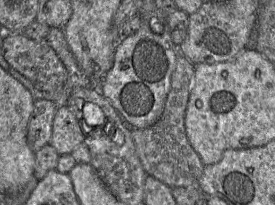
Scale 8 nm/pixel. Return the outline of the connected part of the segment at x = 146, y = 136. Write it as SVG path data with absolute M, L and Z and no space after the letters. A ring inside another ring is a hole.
M182 54L178 55L171 77L171 89L158 120L143 129L131 131L136 153L148 175L170 188L198 185L204 170L204 163L192 147L185 129L185 112L190 97L195 65Z

